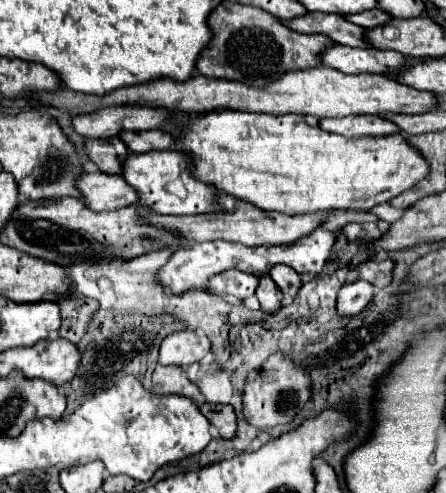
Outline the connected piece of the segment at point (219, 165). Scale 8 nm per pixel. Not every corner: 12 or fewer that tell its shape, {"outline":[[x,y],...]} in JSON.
{"outline":[[219,109],[175,149],[287,215],[369,211],[429,161],[405,137]]}

